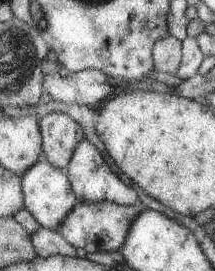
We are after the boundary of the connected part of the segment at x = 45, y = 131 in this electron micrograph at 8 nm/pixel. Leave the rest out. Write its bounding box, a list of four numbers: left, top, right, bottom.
[38,113,84,170]

